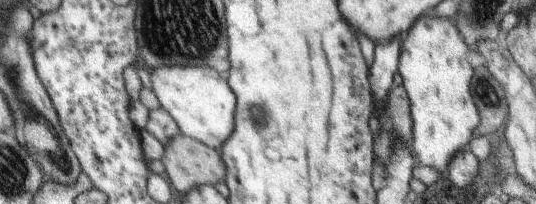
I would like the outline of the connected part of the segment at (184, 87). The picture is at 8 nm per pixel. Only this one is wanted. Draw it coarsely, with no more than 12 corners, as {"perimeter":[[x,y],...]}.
{"perimeter":[[210,65],[151,76],[181,133],[220,151],[235,132],[230,81]]}

